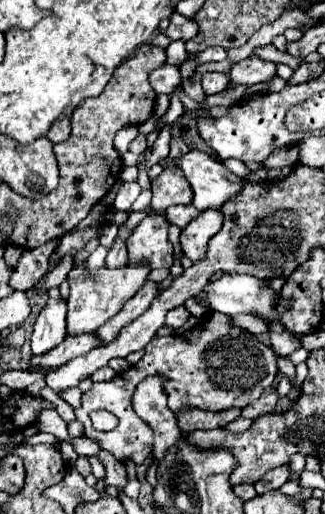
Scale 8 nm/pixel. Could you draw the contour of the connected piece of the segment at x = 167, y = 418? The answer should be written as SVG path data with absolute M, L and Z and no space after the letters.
M156 375L156 377L148 377L146 381L142 381L134 391L132 405L134 405L136 415L152 427L154 455L160 461L180 437L180 429L176 425L174 413L166 405L162 379Z

